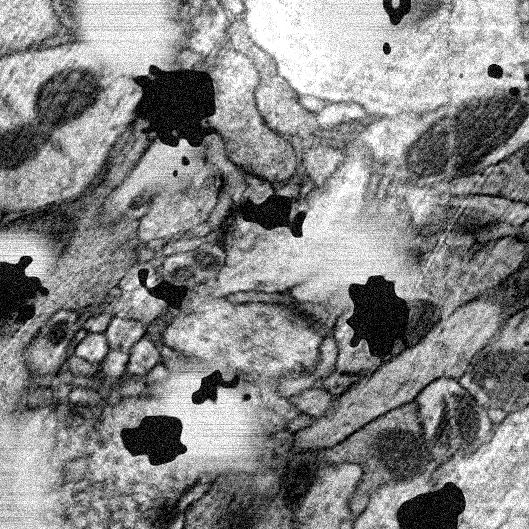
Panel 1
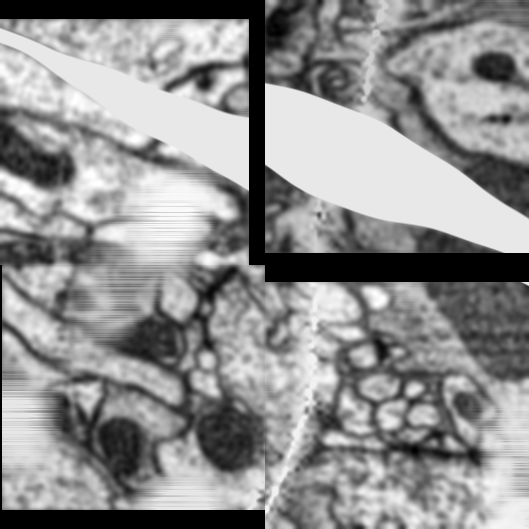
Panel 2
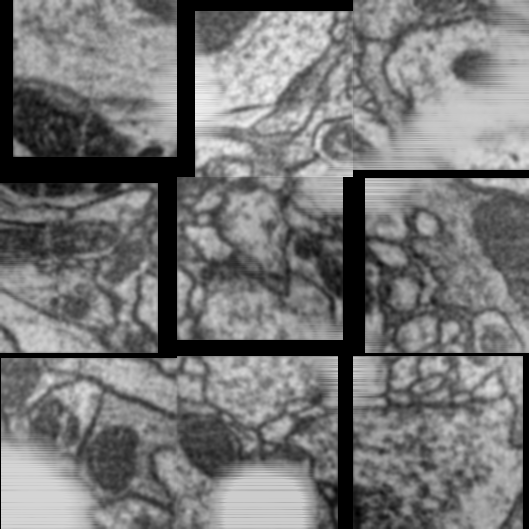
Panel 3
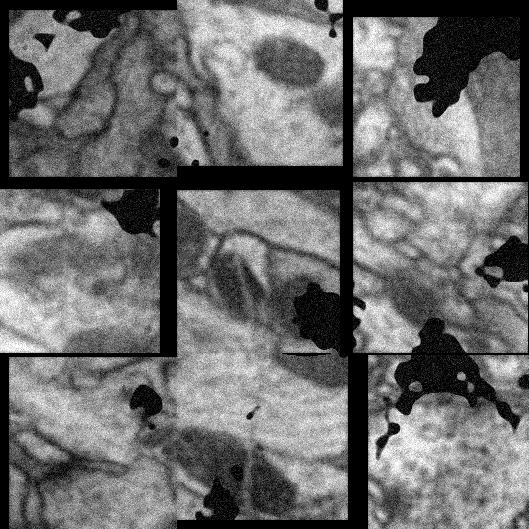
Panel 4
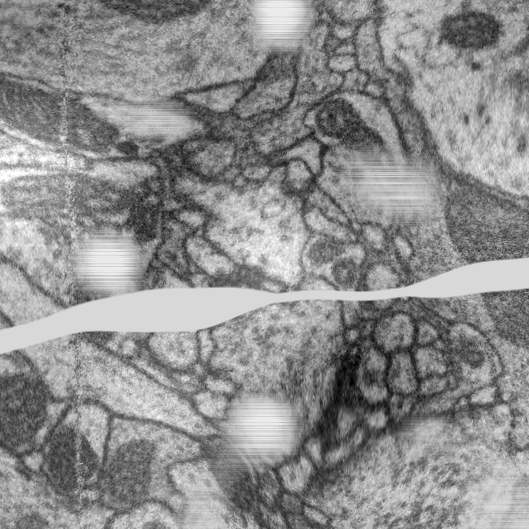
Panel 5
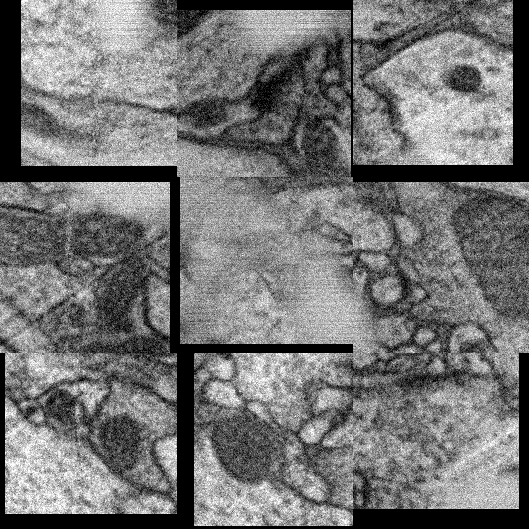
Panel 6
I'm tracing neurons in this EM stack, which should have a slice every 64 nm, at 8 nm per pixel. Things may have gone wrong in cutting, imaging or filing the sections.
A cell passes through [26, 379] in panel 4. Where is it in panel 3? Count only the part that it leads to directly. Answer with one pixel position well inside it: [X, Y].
[253, 220]

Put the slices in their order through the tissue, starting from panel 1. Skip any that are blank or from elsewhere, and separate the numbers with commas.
1, 4, 5, 3, 2, 6

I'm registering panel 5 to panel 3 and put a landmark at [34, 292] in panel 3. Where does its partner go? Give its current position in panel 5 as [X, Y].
[48, 273]

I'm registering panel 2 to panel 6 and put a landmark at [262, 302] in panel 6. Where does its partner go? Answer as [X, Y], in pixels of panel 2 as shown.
[249, 312]

